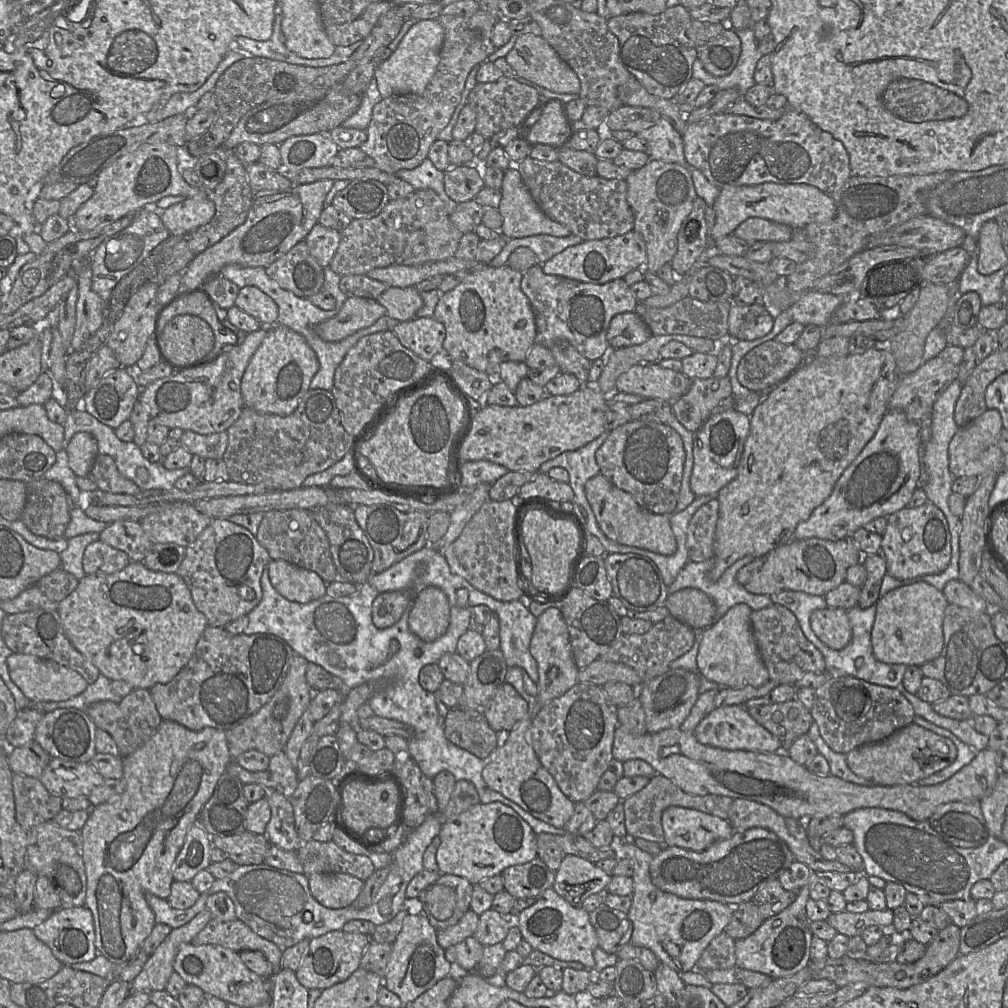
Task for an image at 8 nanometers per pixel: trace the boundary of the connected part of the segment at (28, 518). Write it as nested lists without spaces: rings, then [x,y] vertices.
[[[41,477],[27,483],[27,499],[20,520],[36,535],[59,539],[64,537],[72,507],[72,500],[61,484]]]

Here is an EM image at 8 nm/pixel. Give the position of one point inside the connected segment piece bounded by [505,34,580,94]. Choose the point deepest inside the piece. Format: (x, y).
(532, 57)

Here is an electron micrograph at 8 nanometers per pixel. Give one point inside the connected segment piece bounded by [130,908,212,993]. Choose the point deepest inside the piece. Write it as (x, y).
(158, 968)

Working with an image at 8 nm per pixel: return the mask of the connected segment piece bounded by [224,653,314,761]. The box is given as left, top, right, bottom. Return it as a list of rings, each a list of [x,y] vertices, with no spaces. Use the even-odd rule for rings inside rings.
[[[294,653],[284,681],[268,702],[238,726],[224,731],[232,761],[252,749],[258,750],[268,757],[284,750],[293,728],[308,708],[314,693],[306,681],[307,664],[308,661],[304,657]]]

